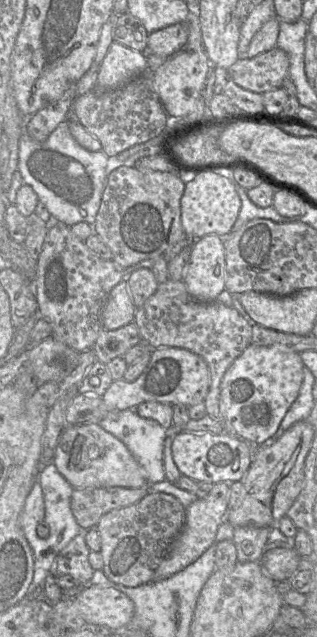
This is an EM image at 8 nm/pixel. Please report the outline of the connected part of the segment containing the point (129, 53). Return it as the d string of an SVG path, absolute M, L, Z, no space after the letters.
M113 42L100 64L97 89L115 90L148 72L145 52Z

